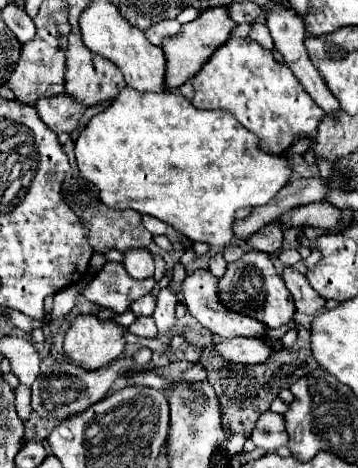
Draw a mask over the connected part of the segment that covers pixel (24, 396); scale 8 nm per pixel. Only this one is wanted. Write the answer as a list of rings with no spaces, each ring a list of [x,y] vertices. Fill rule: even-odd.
[[[20,385],[20,389],[16,391],[16,411],[22,419],[26,419],[32,411],[32,407],[30,407],[30,387],[26,387],[26,385]]]

